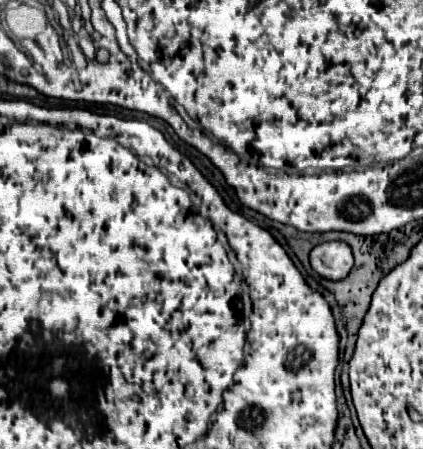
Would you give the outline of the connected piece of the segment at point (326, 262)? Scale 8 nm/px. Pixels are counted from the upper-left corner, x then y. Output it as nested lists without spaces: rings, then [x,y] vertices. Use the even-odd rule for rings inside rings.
[[[324,242],[310,252],[312,270],[326,280],[344,280],[354,264],[352,250],[344,242]]]

